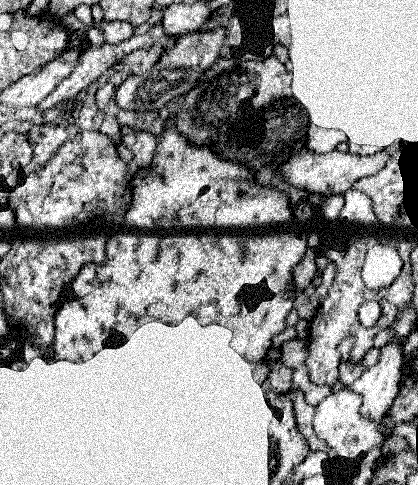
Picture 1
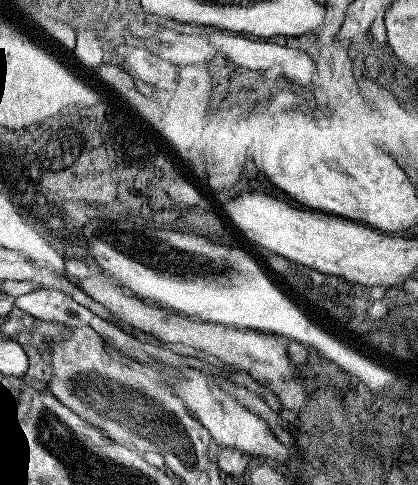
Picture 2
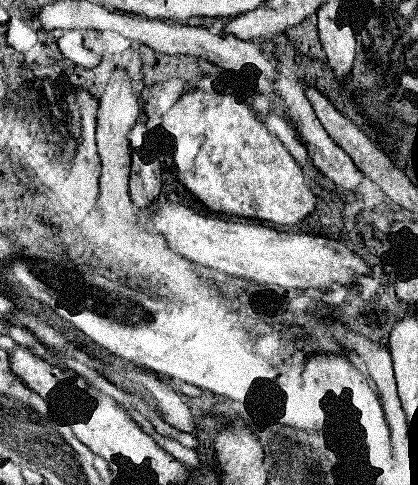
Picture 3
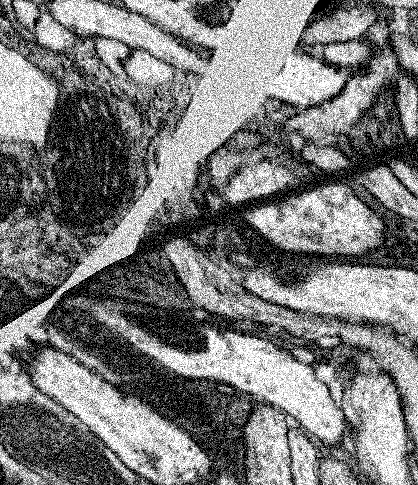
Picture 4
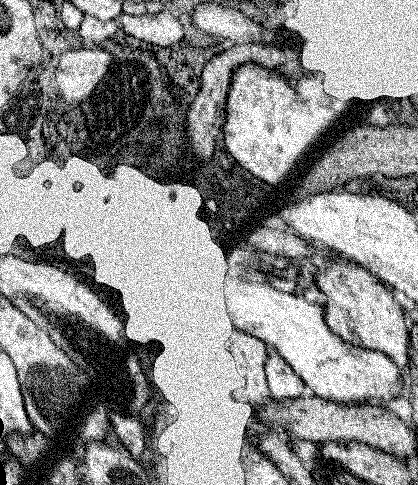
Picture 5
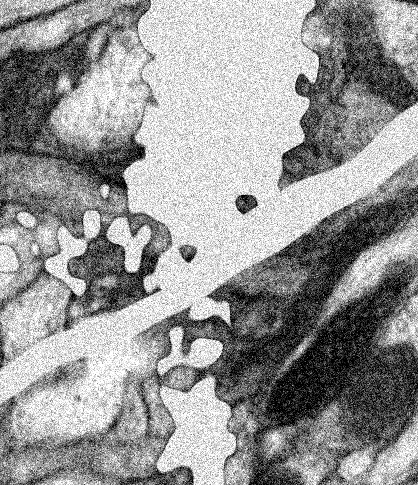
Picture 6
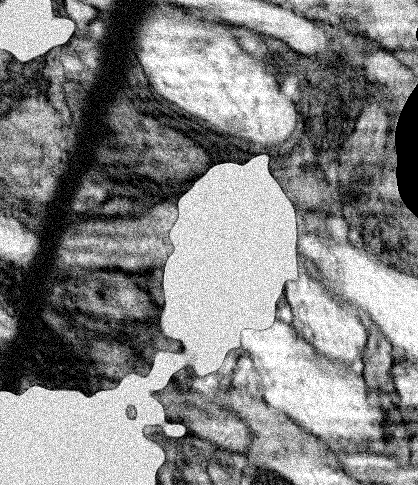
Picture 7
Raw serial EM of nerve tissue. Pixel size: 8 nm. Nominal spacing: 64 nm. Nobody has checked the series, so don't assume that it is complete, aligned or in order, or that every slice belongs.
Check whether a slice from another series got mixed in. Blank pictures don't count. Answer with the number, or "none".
1

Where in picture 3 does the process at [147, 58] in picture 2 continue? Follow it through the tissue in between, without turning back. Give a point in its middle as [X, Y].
[71, 46]

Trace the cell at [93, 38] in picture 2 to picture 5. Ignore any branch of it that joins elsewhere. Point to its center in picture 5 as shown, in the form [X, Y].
[92, 29]

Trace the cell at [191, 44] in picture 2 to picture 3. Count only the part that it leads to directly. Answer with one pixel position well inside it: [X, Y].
[105, 43]

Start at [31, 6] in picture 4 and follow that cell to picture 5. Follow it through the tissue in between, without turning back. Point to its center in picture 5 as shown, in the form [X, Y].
[72, 17]

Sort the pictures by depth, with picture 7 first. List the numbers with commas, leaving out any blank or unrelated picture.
7, 6, 5, 4, 3, 2

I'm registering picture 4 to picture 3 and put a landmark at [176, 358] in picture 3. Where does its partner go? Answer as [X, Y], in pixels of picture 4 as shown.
[219, 369]

